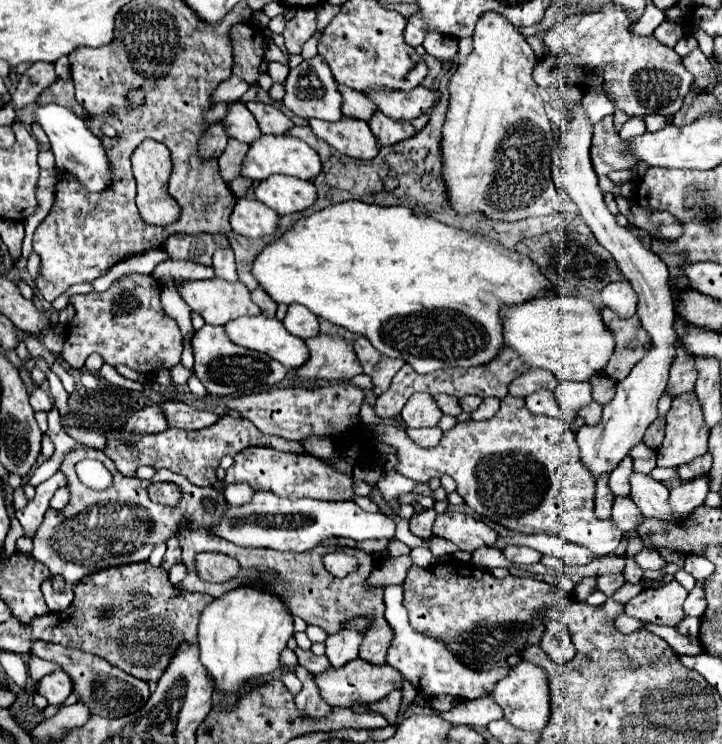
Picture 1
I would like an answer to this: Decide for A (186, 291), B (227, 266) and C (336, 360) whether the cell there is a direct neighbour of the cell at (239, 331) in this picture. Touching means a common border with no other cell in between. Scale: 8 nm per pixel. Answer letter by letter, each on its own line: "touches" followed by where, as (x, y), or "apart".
A: touches (239, 317)
B: apart
C: touches (306, 359)

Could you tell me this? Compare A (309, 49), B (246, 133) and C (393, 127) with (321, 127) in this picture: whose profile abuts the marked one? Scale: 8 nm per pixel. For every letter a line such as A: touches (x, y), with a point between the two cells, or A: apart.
A: apart
B: apart
C: touches (373, 134)

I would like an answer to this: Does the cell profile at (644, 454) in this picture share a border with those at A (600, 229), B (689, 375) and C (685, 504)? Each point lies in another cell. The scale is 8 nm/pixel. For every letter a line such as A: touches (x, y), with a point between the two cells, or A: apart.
A: touches (635, 446)
B: apart
C: apart

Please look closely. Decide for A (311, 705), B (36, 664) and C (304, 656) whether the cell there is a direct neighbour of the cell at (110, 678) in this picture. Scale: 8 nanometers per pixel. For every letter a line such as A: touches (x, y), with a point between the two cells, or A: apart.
A: apart
B: touches (45, 659)
C: apart

